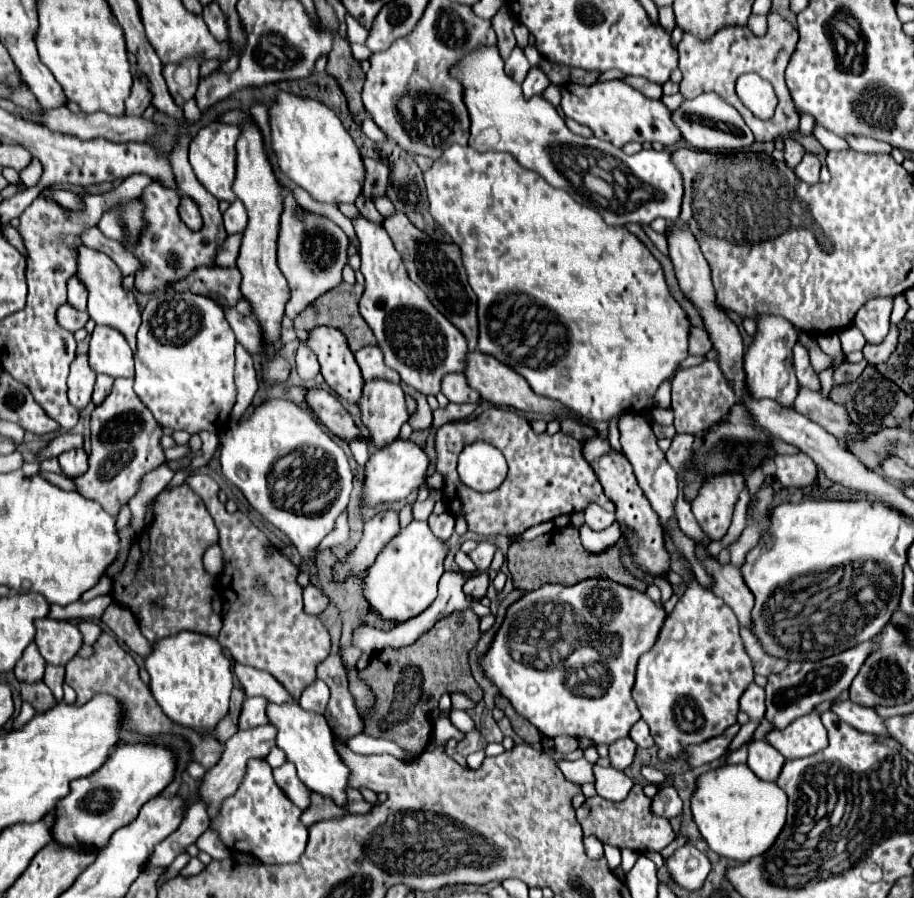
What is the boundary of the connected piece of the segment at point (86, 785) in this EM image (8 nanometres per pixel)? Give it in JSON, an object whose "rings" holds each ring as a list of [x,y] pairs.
{"rings":[[[126,743],[118,745],[108,759],[108,765],[104,769],[98,769],[92,773],[92,777],[82,777],[72,781],[72,791],[64,801],[56,805],[56,825],[54,825],[54,841],[60,841],[70,847],[92,847],[92,849],[102,849],[106,847],[110,835],[128,825],[132,819],[136,819],[140,807],[148,803],[152,797],[160,795],[174,779],[176,773],[176,755],[162,745],[152,745],[152,743]]]}

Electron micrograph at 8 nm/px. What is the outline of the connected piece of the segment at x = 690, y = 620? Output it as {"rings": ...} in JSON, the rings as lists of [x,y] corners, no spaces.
{"rings":[[[696,579],[688,581],[684,595],[676,603],[674,611],[666,617],[654,647],[640,657],[636,683],[632,689],[640,715],[648,723],[650,735],[658,747],[658,759],[662,763],[670,763],[672,759],[678,759],[686,747],[718,737],[730,725],[734,725],[738,715],[738,699],[752,681],[754,671],[740,637],[740,623],[736,621],[736,615],[732,609],[728,609],[728,605],[724,605],[724,601],[720,601],[720,597],[702,587]]]}

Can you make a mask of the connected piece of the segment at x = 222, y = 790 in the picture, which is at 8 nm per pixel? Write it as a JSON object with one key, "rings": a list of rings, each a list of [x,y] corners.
{"rings":[[[268,723],[268,725],[262,725],[262,727],[248,729],[248,731],[238,731],[236,735],[232,735],[226,741],[224,747],[226,749],[222,753],[222,759],[206,773],[206,777],[202,781],[202,787],[200,787],[200,795],[208,797],[208,801],[212,801],[212,817],[216,815],[216,811],[220,807],[220,801],[224,801],[224,797],[236,793],[240,781],[244,779],[248,761],[250,759],[264,759],[264,757],[268,757],[270,749],[276,747],[276,727],[272,723]]]}

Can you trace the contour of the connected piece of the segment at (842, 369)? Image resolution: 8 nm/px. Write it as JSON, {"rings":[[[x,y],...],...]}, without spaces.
{"rings":[[[860,361],[860,363],[842,363],[836,371],[834,371],[834,381],[836,383],[848,383],[848,381],[854,381],[866,367],[868,363],[866,361]]]}

